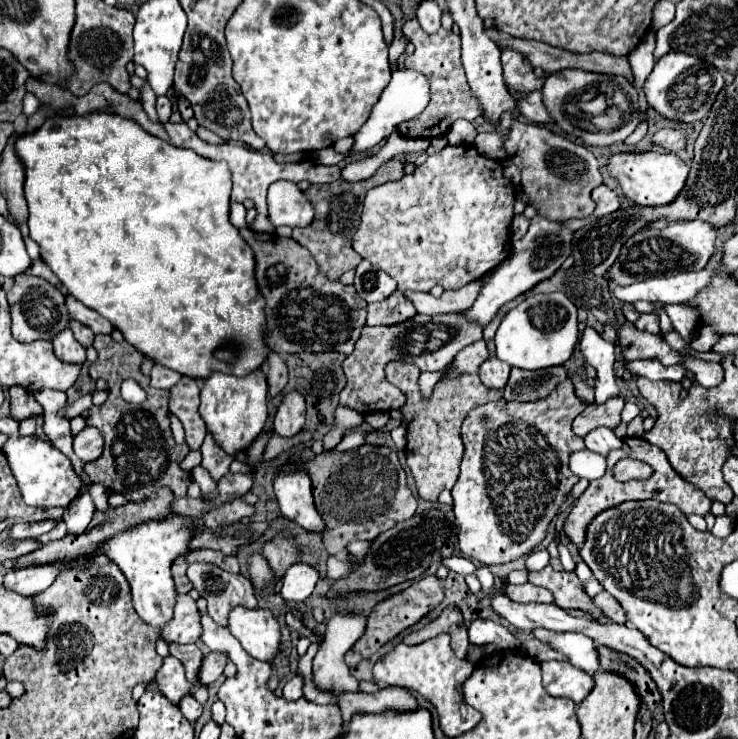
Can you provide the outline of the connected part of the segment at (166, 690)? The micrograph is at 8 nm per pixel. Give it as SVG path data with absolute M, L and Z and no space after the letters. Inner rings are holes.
M166 656L162 668L156 672L154 682L158 684L160 692L174 704L180 702L184 692L192 692L192 684L188 684L184 676L184 666L174 656Z

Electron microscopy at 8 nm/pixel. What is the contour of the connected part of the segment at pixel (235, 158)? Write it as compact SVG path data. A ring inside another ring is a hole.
M184 122L180 124L164 124L168 136L170 136L170 144L174 146L180 146L180 148L190 148L194 150L196 154L204 156L204 158L210 158L210 160L224 160L228 162L230 166L230 172L232 172L232 178L234 178L234 188L232 188L232 200L234 202L242 202L246 198L250 198L256 206L256 220L252 222L252 230L258 230L258 232L274 232L274 226L268 222L268 212L266 212L266 190L272 182L276 180L290 180L290 182L300 182L300 180L308 180L312 184L328 184L328 182L336 182L340 180L340 168L338 166L324 166L324 164L318 164L314 160L302 160L302 162L288 162L288 164L278 164L272 160L272 154L270 152L262 152L262 150L252 150L252 148L246 148L246 146L236 146L234 142L228 142L228 144L222 144L222 146L214 146L214 144L208 144L204 140L200 140Z

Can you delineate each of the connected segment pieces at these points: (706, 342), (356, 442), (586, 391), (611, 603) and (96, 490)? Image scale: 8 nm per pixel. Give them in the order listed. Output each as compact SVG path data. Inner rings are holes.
M702 322L700 328L698 328L696 332L692 332L692 342L690 342L690 346L692 346L694 350L706 352L706 350L710 350L718 340L720 340L720 334L712 328L712 324ZM696 334L698 334L698 336L696 336Z
M352 430L352 432L348 432L344 438L342 438L342 442L334 448L334 452L344 452L344 450L348 450L348 448L358 448L358 446L362 446L364 444L364 432L360 432L360 430Z
M574 376L574 386L576 386L576 394L578 394L582 400L586 400L588 404L594 402L594 390L588 388L588 386L582 382L580 376Z
M608 592L598 594L596 598L592 598L592 602L594 602L594 606L598 606L598 608L602 610L602 614L604 614L608 620L612 620L612 622L616 622L616 624L624 624L624 622L626 622L626 616L624 616L622 606L620 606Z
M95 484L91 485L89 488L89 494L91 495L96 509L101 512L105 512L108 508L108 497L111 490L108 490L102 485Z

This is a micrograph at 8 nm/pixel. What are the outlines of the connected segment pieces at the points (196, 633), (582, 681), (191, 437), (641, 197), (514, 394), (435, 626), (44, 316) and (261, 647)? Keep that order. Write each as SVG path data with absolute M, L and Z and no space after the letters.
M188 594L176 596L174 606L174 620L170 620L168 628L164 628L162 638L166 642L180 642L190 644L198 642L202 636L202 624L200 624L200 612L196 608L196 600Z
M540 662L540 670L544 678L544 688L550 696L570 698L574 704L580 704L592 690L592 676L580 672L578 668L572 668L572 664L568 662Z
M182 376L180 382L170 388L170 412L180 418L186 430L186 444L190 446L190 450L198 450L206 434L206 424L198 412L198 394L198 382L190 376Z
M620 152L608 158L606 170L618 182L624 196L632 202L642 206L660 206L672 202L676 198L676 192L680 192L684 186L684 180L688 176L688 162L680 160L674 152Z
M552 366L534 372L512 368L510 380L504 386L504 400L518 402L544 400L560 382L564 382L564 378L568 378L566 366Z
M446 606L438 618L430 620L424 628L420 630L414 630L410 634L404 636L404 642L406 644L420 644L428 638L434 638L438 634L450 634L450 640L452 640L452 650L456 652L458 658L464 658L466 656L466 648L468 648L468 628L466 628L466 622L462 618L462 612L458 606Z
M30 274L14 276L14 284L8 292L8 304L12 310L12 334L20 342L32 342L38 338L50 340L56 332L68 326L70 316L64 308L64 294L44 278Z
M234 606L228 616L228 628L252 658L270 662L276 656L280 626L272 610Z

